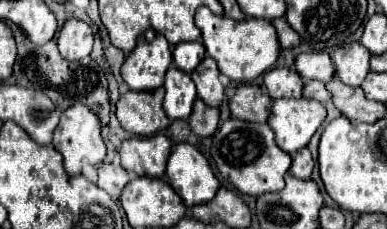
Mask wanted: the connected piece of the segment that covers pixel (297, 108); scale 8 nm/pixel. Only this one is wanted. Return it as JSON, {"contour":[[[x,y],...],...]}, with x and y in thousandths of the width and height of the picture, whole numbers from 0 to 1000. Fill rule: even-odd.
{"contour":[[[716,432],[705,441],[695,546],[716,633],[757,677],[798,624],[809,581],[840,528],[840,467],[804,432]],[[767,633],[767,642],[762,642]]]}

